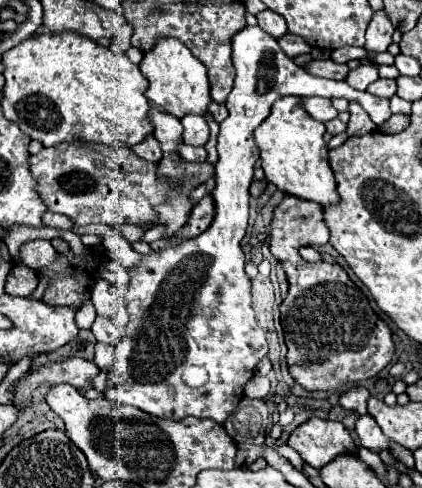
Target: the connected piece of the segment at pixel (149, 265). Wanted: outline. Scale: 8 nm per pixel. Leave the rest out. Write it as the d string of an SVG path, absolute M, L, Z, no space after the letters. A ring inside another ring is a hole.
M246 25L232 37L232 63L236 69L234 89L226 99L228 117L220 123L218 135L218 163L216 163L216 187L212 191L214 199L214 221L212 225L198 237L188 239L176 247L168 247L164 251L152 251L142 257L142 263L130 271L126 301L130 321L126 325L124 337L114 351L114 363L110 365L106 397L114 403L124 403L138 407L150 415L182 419L182 417L198 417L198 419L214 419L216 423L224 423L226 417L236 409L244 385L252 379L256 371L256 363L268 353L264 331L258 327L256 313L250 303L250 279L244 273L244 253L240 249L240 241L248 227L248 187L252 183L254 163L258 161L258 147L252 139L252 131L268 117L270 107L276 99L284 95L296 97L344 97L348 101L356 101L370 115L376 125L382 125L390 119L390 103L388 99L370 95L366 91L352 89L346 81L322 79L306 73L302 67L294 65L292 59L280 49L278 41L264 33L258 25Z

